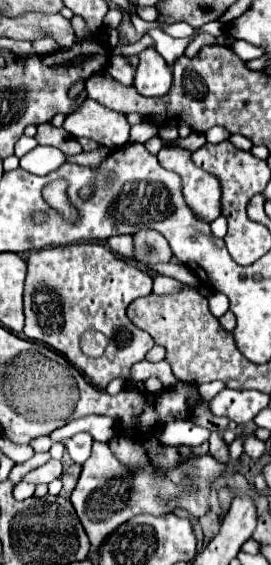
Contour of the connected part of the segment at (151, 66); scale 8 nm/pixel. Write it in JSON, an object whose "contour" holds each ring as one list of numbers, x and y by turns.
{"contour":[[153,49,139,53,135,89,145,97,165,97,171,91,173,75,163,57]]}

